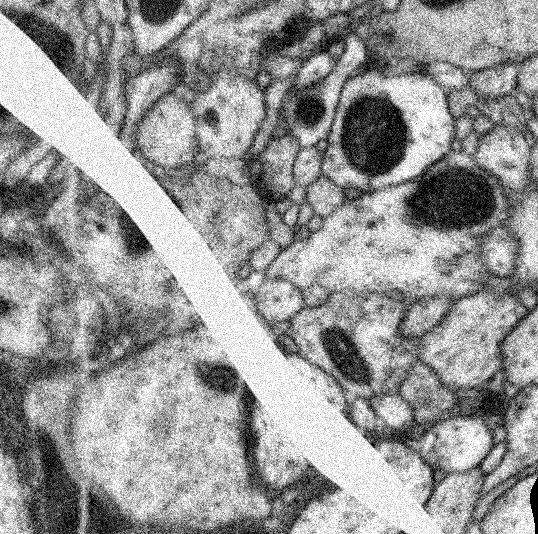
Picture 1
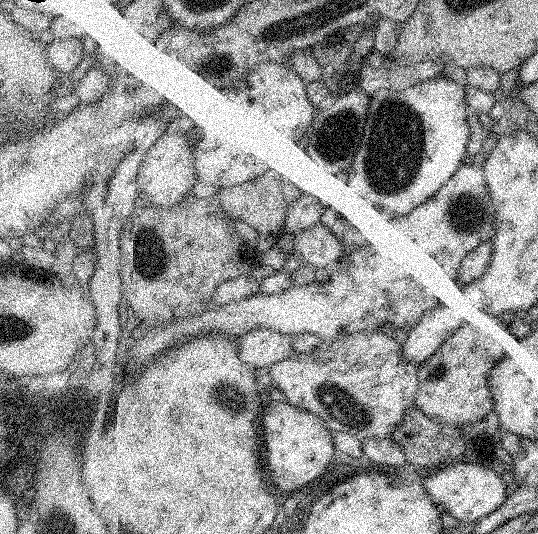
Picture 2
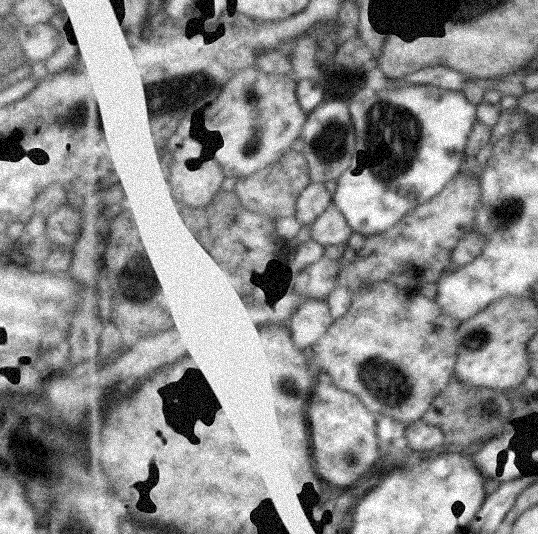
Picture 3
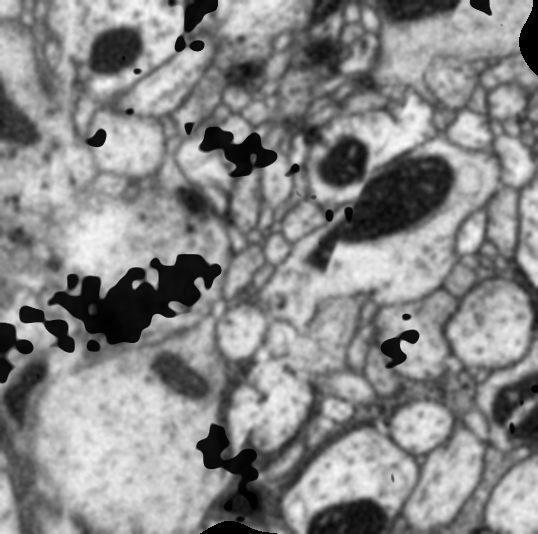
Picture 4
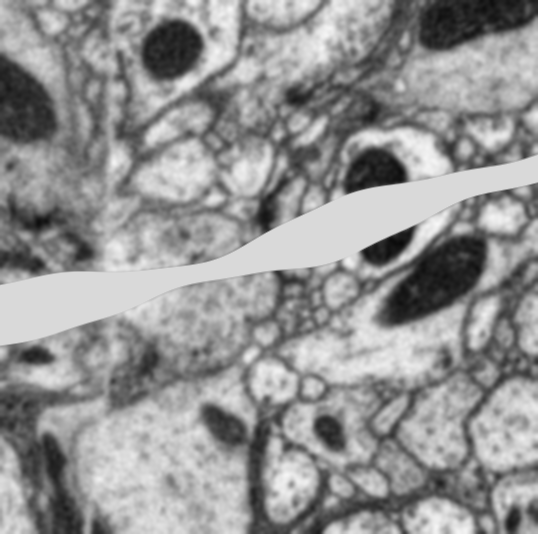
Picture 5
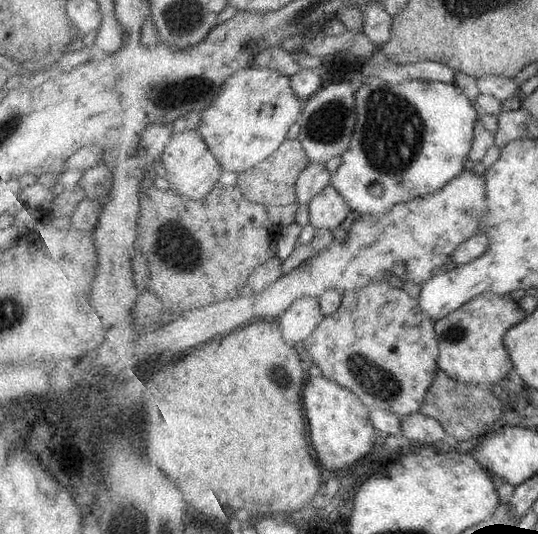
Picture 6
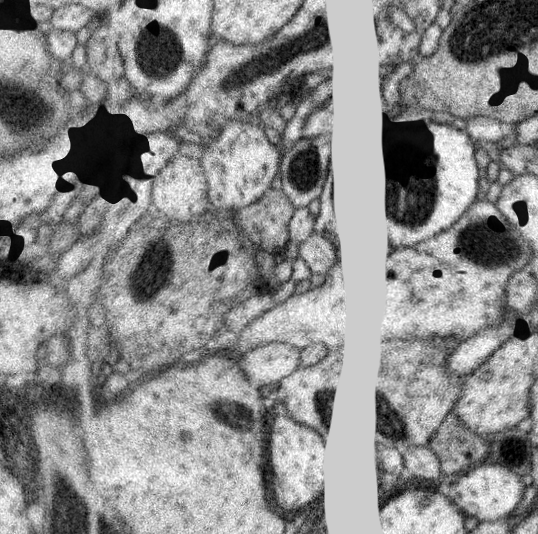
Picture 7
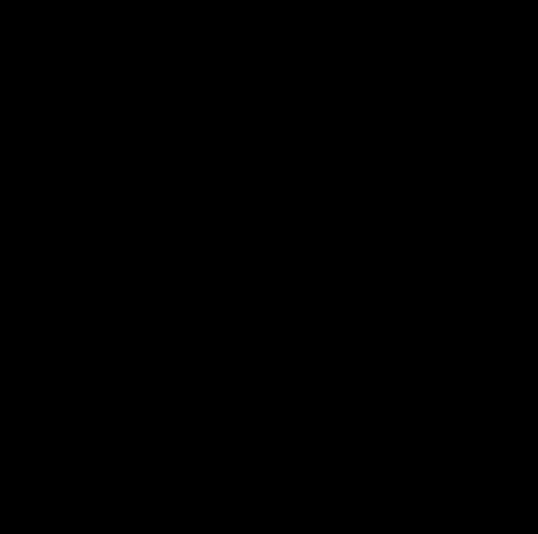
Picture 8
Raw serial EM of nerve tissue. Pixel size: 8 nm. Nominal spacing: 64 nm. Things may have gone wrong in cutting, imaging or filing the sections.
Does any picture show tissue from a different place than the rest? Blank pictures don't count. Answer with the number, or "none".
none

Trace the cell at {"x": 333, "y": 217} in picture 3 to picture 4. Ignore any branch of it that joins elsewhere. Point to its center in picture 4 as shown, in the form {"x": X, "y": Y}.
{"x": 306, "y": 218}

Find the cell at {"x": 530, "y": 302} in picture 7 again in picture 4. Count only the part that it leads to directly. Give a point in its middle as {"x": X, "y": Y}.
{"x": 473, "y": 234}

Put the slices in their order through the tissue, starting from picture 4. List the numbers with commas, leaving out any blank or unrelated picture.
4, 5, 1, 7, 2, 6, 3

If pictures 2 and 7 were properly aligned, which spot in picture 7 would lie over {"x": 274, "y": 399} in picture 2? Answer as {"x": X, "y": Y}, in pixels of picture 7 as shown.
{"x": 282, "y": 417}

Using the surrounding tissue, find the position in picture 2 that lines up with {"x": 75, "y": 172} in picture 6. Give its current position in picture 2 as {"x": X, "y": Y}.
{"x": 59, "y": 235}

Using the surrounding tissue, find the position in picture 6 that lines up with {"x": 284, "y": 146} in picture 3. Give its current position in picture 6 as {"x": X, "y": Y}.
{"x": 281, "y": 135}

